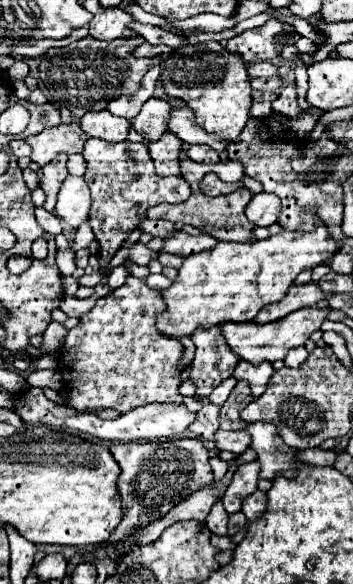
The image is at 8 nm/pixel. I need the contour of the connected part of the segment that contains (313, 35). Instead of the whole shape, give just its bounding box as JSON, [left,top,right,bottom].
[275,16,324,44]

